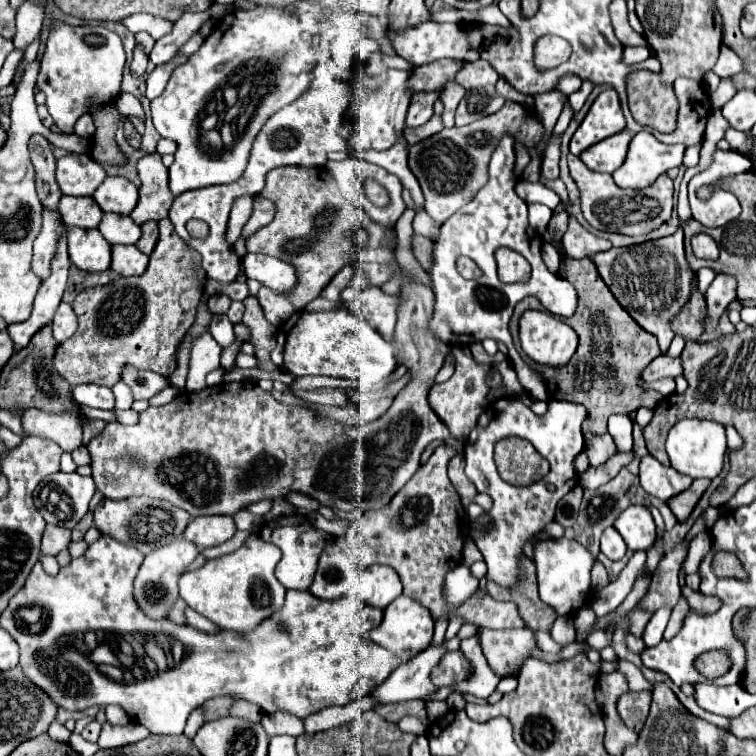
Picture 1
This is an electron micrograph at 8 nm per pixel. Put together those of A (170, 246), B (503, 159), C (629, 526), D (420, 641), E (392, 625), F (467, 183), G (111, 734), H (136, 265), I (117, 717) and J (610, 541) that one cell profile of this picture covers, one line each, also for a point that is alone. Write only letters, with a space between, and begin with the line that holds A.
A
B
C
D E
F
G
H
I
J

